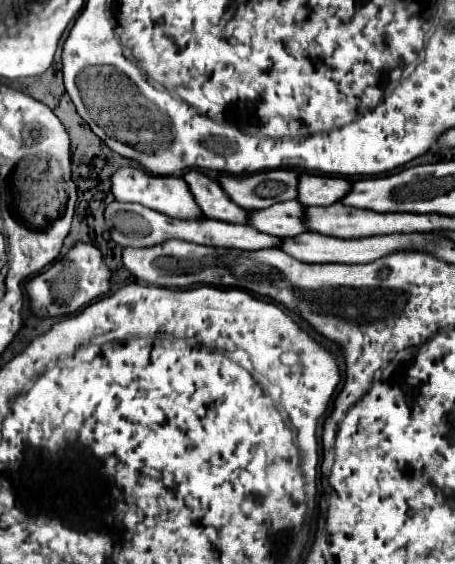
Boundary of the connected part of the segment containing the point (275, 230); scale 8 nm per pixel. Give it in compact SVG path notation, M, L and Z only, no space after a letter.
M299 201L277 203L263 211L251 211L249 225L277 237L307 233L307 227L303 227L303 211L305 211L305 205Z

